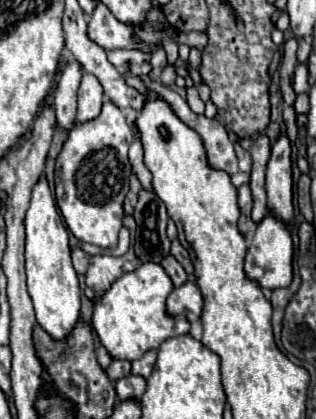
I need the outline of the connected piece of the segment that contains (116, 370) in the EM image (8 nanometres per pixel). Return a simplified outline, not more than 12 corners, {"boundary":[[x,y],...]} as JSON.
{"boundary":[[113,359],[107,377],[115,383],[131,371],[129,361]]}

